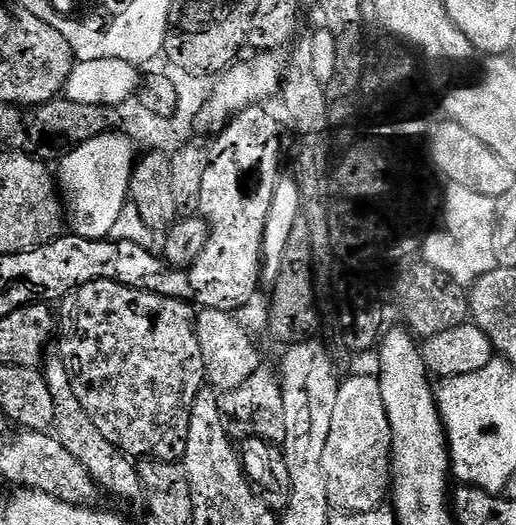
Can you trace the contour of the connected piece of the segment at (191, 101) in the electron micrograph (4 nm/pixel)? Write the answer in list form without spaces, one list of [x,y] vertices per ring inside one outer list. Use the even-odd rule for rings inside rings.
[[[166,63],[164,67],[161,70],[161,74],[172,80],[175,84],[175,90],[178,91],[178,105],[171,119],[163,119],[161,116],[147,113],[141,104],[140,97],[137,96],[128,99],[127,102],[114,105],[112,109],[115,114],[116,131],[128,136],[136,145],[140,147],[143,145],[143,148],[148,151],[163,153],[171,158],[185,144],[192,141],[193,136],[191,136],[191,132],[195,130],[199,111],[210,100],[215,82],[212,77],[187,75],[181,71],[179,66],[174,64]]]

